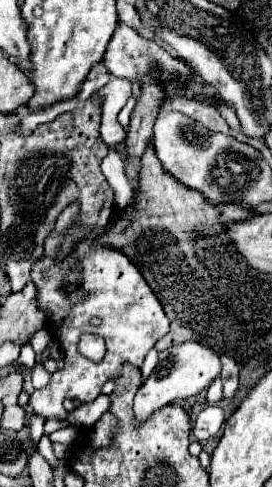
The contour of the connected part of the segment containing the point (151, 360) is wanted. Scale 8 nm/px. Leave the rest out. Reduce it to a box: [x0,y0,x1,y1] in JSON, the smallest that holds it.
[140,348,159,380]

